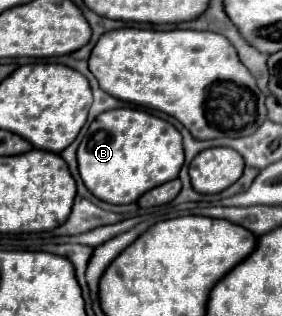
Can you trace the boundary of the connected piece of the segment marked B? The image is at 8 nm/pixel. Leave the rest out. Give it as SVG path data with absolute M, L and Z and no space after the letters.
M112 109L98 115L78 147L78 171L86 189L106 203L134 203L156 185L172 181L184 163L182 135L168 121L138 109Z

